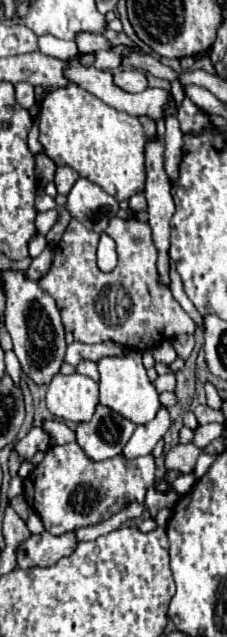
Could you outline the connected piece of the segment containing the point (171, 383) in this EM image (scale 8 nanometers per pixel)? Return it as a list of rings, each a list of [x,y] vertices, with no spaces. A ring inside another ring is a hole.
[[[168,372],[168,374],[162,374],[162,376],[158,376],[156,380],[154,380],[154,388],[158,390],[158,392],[164,392],[164,390],[174,390],[174,386],[176,386],[176,380],[174,380],[174,374],[172,372]]]

